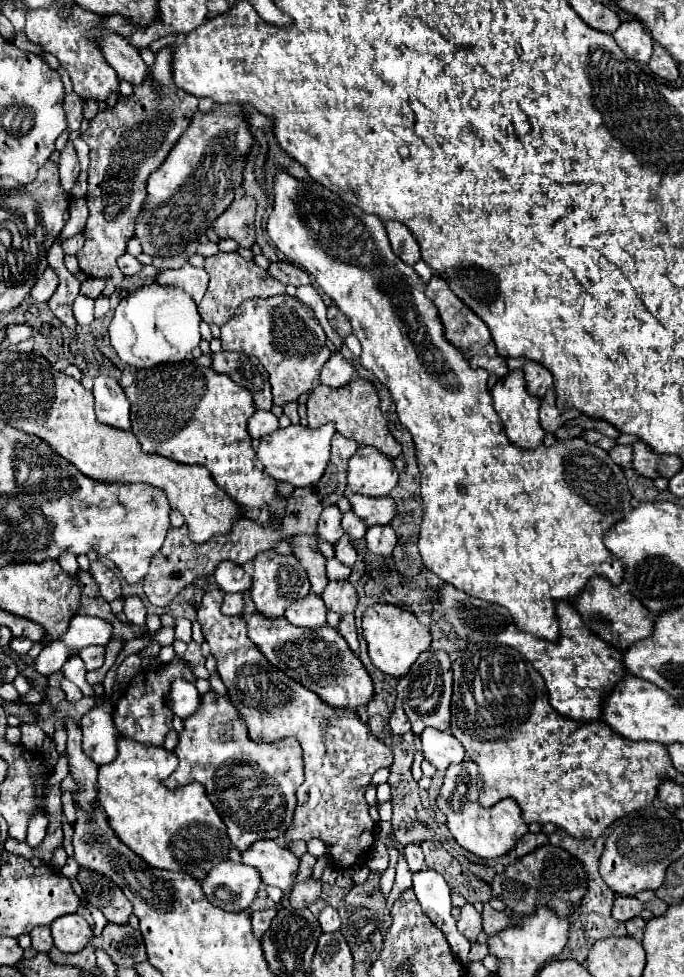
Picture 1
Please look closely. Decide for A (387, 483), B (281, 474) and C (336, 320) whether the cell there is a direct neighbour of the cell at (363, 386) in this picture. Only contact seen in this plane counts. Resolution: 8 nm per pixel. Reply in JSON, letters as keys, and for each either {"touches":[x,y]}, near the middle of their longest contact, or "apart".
{"A":{"touches":[376,448]},"B":{"touches":[324,424]},"C":"apart"}

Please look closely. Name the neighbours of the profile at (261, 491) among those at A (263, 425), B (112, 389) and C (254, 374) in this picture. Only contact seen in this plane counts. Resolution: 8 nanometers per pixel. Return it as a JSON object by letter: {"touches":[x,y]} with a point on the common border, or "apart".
{"A":{"touches":[247,423]},"B":{"touches":[129,409]},"C":{"touches":[236,384]}}

